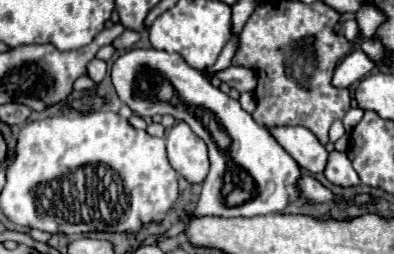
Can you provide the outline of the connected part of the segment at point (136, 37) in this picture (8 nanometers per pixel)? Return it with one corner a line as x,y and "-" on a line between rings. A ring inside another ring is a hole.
126,29
116,41
114,41
114,47
118,49
118,51
124,51
124,49
128,49
128,47
132,47
136,41
140,41
140,37
144,35
146,31
142,29
142,31
132,31
132,29

